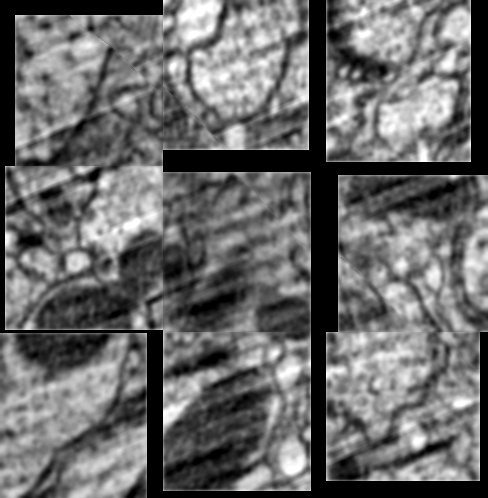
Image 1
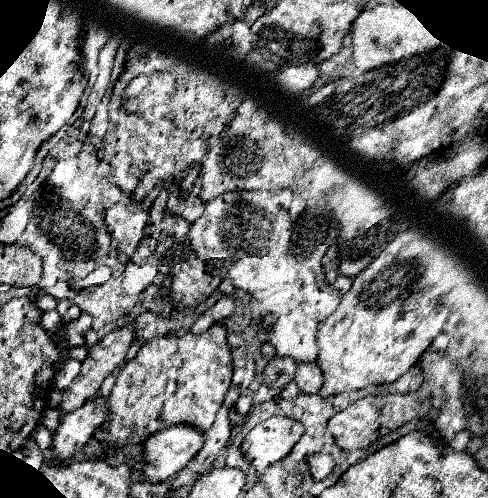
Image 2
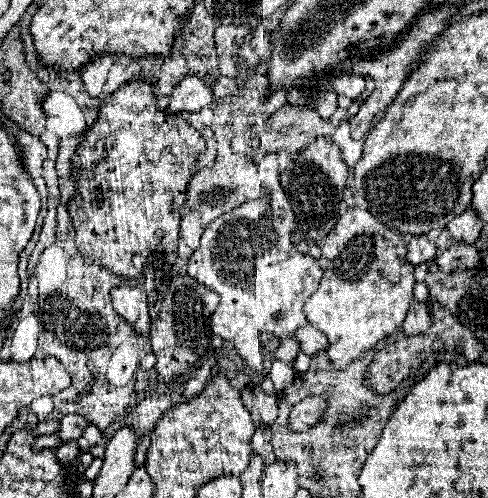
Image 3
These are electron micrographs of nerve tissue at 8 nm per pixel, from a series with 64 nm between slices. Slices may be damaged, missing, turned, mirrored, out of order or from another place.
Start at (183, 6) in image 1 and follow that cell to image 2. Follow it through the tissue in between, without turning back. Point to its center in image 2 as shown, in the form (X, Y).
(165, 454)

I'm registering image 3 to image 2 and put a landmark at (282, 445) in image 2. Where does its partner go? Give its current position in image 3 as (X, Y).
(322, 417)

